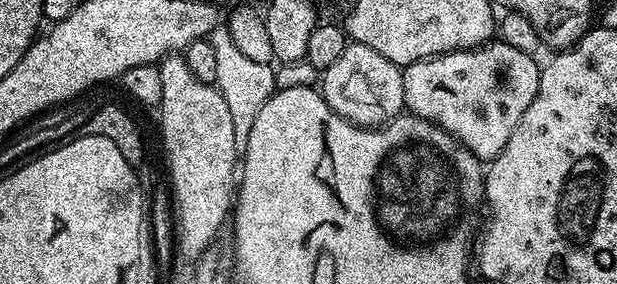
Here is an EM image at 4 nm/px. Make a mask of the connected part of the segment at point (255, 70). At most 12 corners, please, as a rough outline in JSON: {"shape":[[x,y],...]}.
{"shape":[[226,25],[209,35],[239,154],[275,92],[273,66],[244,56]]}

